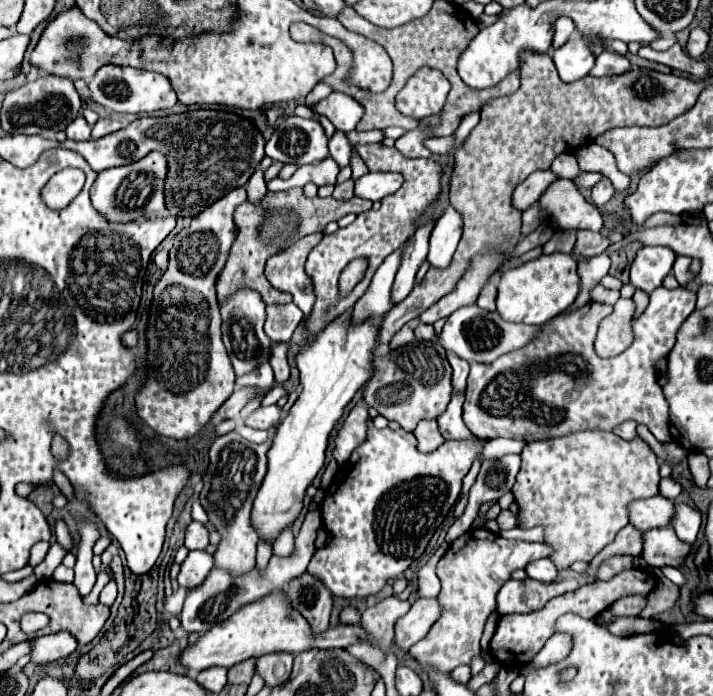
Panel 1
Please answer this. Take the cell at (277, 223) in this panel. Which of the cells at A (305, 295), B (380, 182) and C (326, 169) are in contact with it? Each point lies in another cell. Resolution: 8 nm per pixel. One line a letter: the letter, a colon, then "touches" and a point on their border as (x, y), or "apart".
A: touches (276, 253)
B: touches (363, 198)
C: touches (285, 189)

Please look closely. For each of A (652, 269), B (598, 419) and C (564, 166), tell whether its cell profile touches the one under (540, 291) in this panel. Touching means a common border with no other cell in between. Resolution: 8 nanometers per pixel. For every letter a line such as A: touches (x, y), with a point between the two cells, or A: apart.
A: apart
B: touches (554, 317)
C: apart

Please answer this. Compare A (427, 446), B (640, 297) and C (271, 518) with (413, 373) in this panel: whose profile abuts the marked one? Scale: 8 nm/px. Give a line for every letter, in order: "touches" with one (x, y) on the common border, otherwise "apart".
A: touches (423, 420)
B: apart
C: touches (372, 373)

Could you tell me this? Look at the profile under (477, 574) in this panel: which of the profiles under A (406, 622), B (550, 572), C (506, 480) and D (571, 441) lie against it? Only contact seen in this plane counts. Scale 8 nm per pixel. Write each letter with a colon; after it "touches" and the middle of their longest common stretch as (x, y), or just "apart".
A: touches (430, 627)
B: touches (535, 560)
C: touches (461, 534)
D: touches (548, 546)

